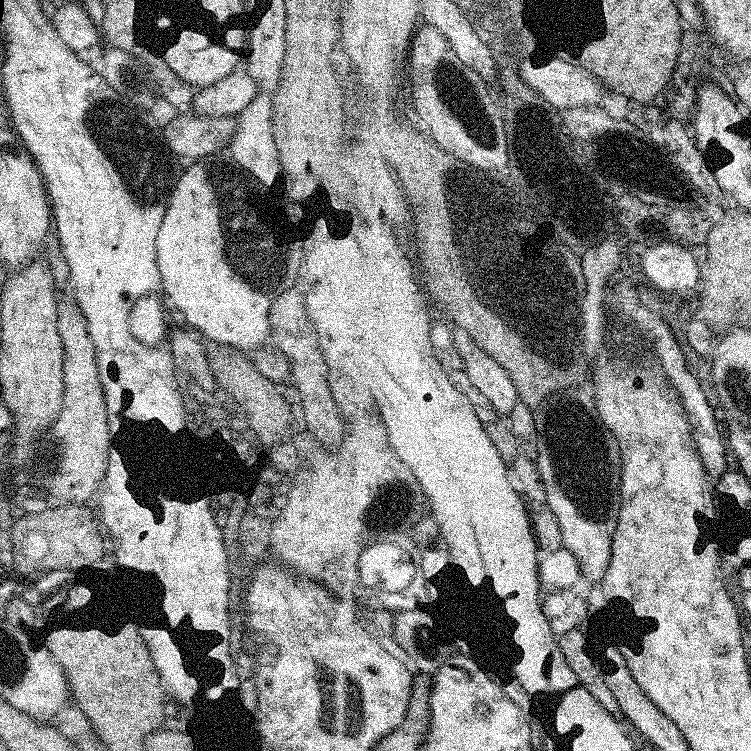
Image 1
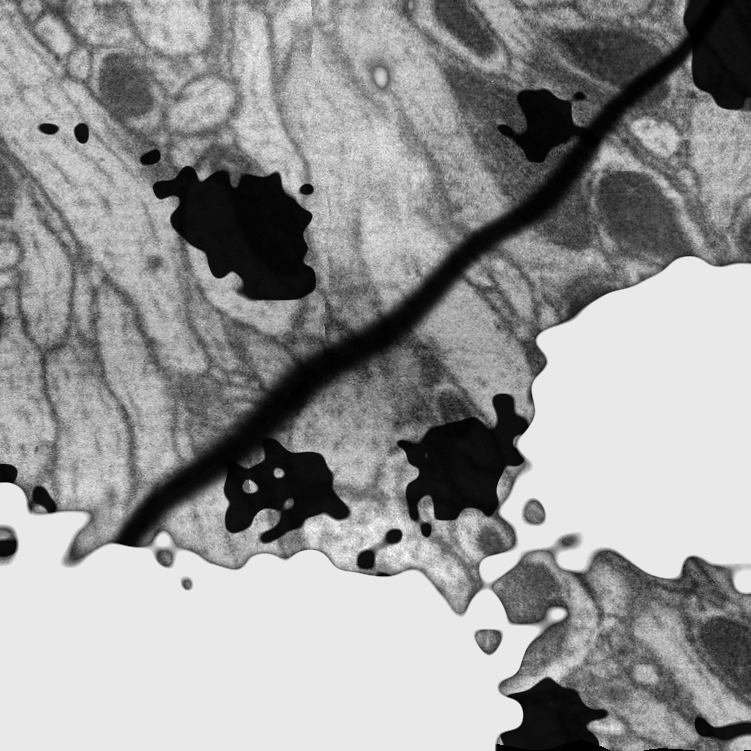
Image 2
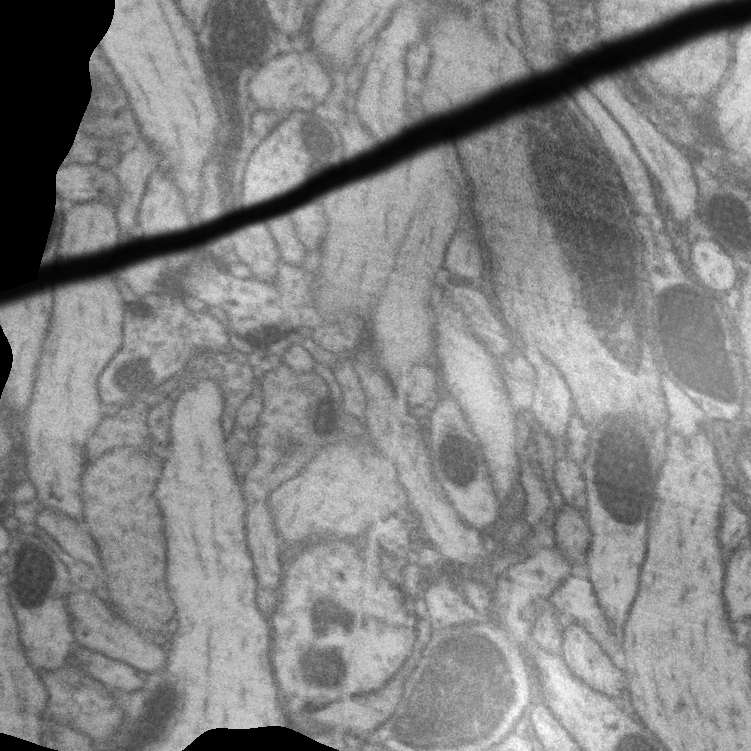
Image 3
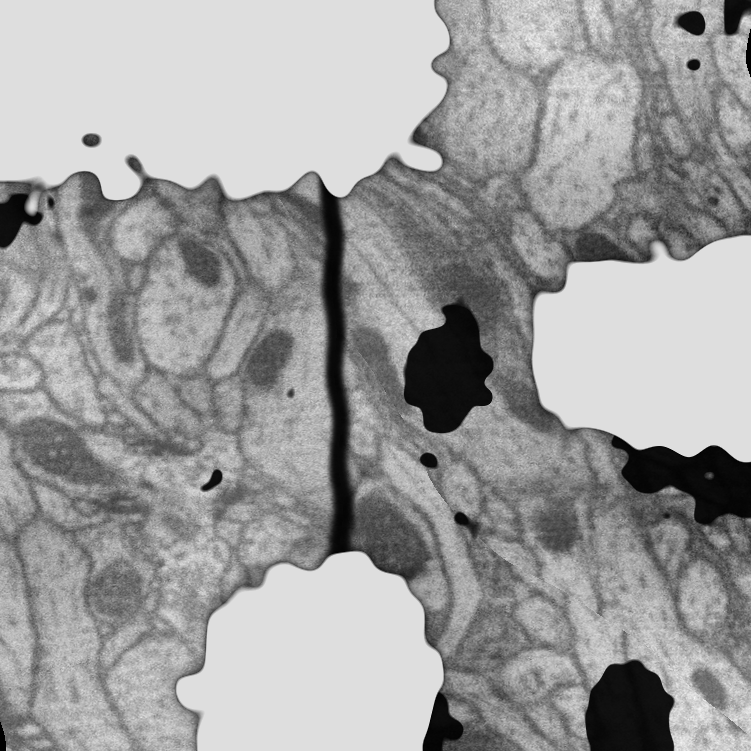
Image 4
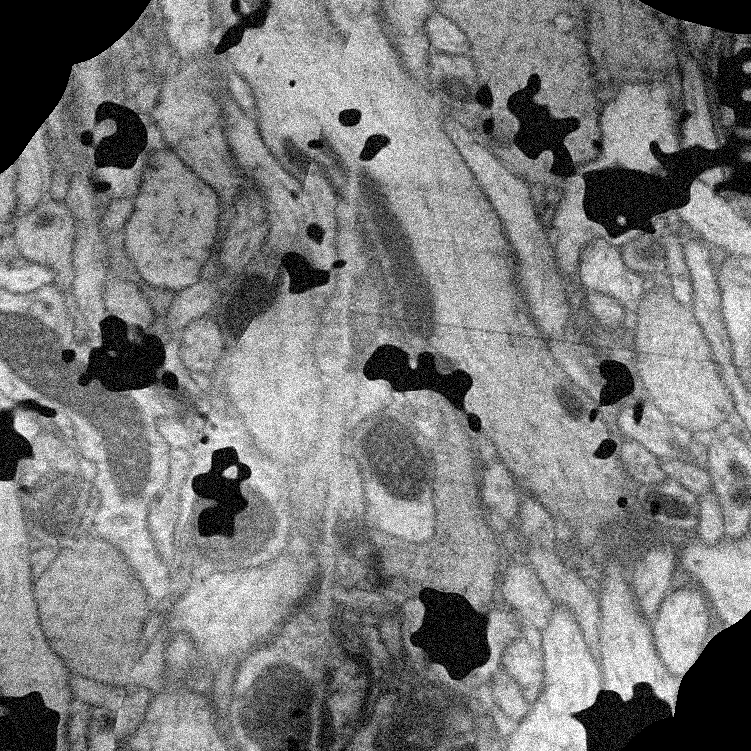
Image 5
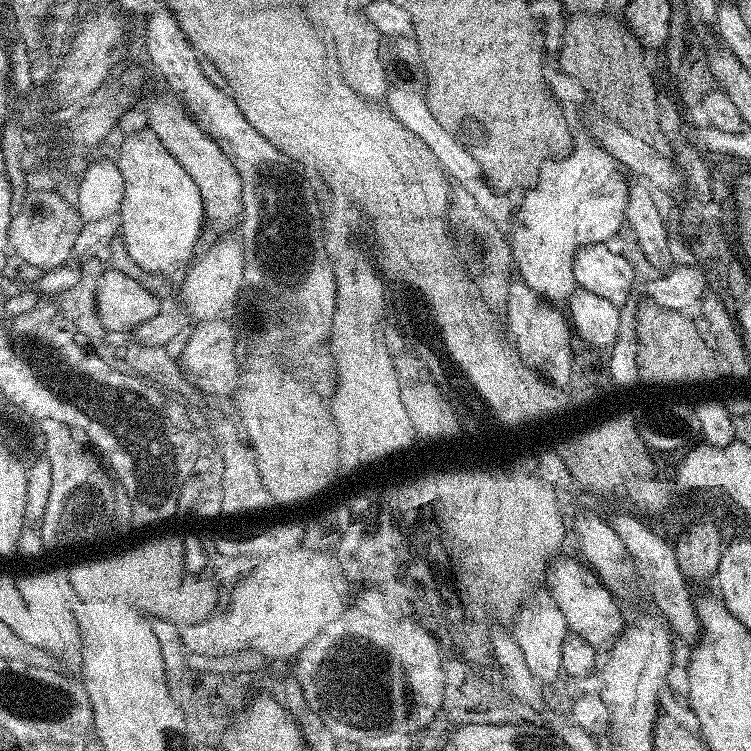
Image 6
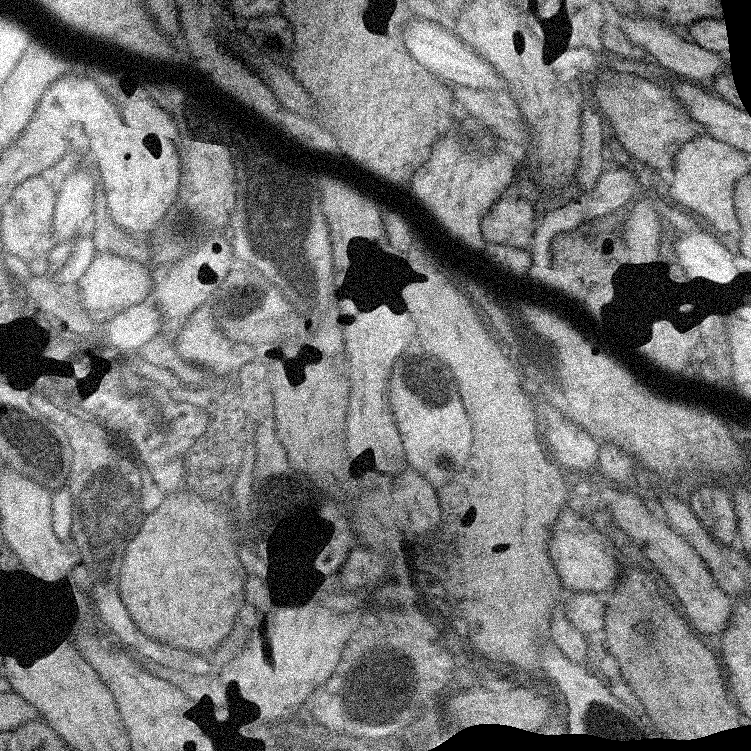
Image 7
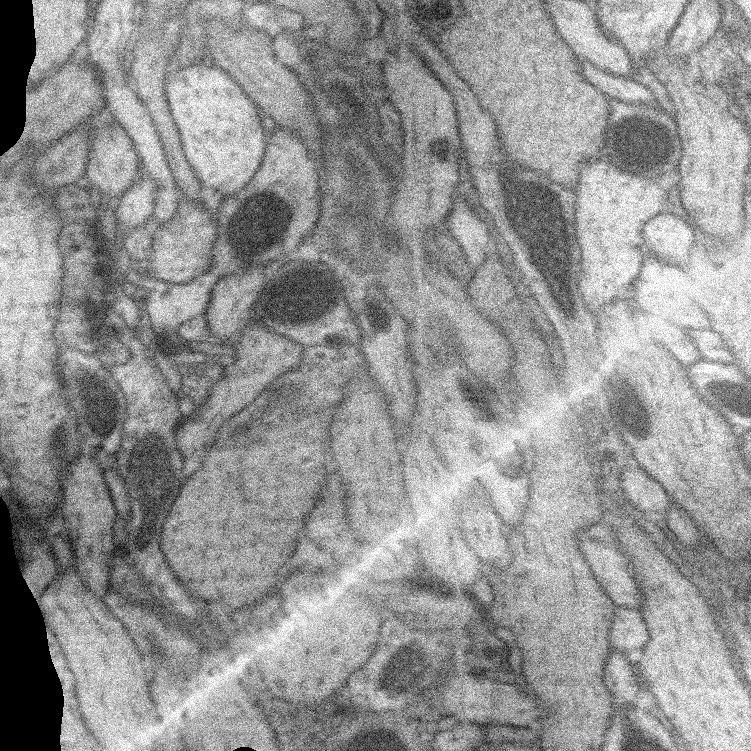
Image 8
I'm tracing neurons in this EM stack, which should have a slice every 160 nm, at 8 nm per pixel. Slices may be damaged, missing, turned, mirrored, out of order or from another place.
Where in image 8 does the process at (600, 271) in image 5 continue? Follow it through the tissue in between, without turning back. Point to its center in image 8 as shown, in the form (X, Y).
(668, 236)

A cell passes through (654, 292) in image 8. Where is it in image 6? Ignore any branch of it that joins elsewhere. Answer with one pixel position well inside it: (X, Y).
(595, 321)

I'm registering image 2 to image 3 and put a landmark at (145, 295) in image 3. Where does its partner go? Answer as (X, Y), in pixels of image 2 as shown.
(157, 426)

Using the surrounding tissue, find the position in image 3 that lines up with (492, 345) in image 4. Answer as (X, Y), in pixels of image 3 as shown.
(612, 294)

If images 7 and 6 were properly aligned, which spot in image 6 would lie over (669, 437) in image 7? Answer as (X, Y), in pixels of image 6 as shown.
(662, 507)

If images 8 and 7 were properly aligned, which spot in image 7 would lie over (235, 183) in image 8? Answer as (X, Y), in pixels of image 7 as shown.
(152, 201)

